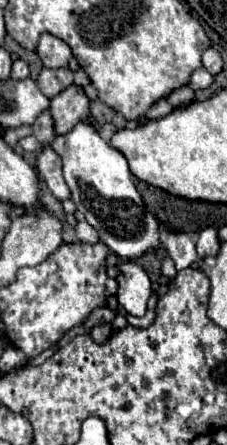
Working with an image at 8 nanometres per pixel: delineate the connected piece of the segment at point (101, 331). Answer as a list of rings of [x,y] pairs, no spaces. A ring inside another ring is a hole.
[[[104,323],[98,326],[95,326],[91,332],[90,335],[92,336],[93,340],[98,343],[104,343],[106,342],[109,337],[112,335],[111,333],[112,327],[109,323]]]

